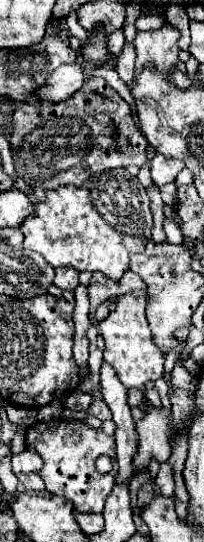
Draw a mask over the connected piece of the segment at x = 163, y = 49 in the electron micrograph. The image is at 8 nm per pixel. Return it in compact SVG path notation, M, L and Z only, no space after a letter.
M165 22L157 30L137 32L137 36L135 36L135 52L137 52L135 68L139 70L143 62L153 62L159 72L167 74L177 62L177 52L179 52L177 40L179 40L179 30L173 28L169 22Z

